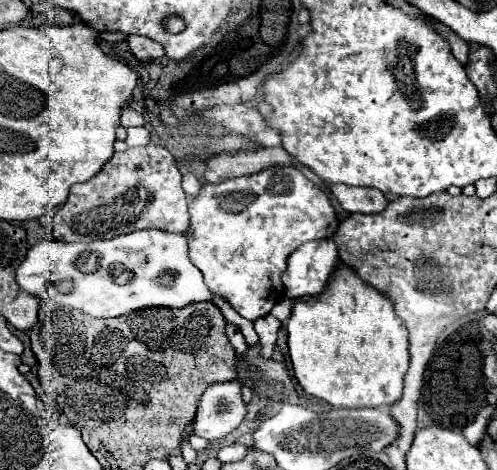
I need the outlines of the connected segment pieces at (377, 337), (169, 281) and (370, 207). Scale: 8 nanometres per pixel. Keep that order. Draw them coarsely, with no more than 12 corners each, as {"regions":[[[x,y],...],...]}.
{"regions":[[[340,264],[296,298],[298,384],[334,408],[392,406],[408,328]],[[184,234],[42,240],[24,292],[94,318],[212,298]],[[332,184],[346,212],[376,214],[388,204],[376,188]]]}

